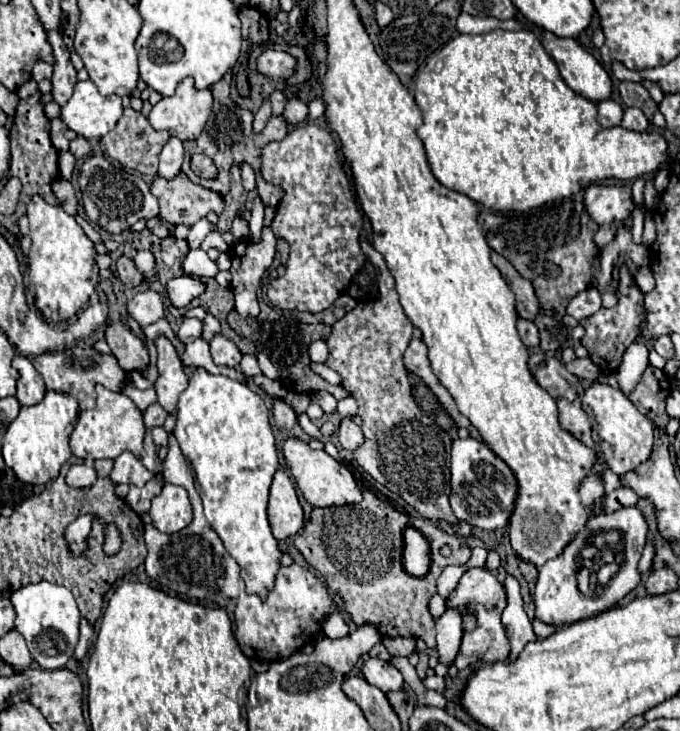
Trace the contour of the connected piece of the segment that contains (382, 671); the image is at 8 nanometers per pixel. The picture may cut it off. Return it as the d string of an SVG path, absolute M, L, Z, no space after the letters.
M368 658L362 666L362 674L368 684L380 688L382 692L402 690L404 684L402 674L390 662L384 662L380 658Z

